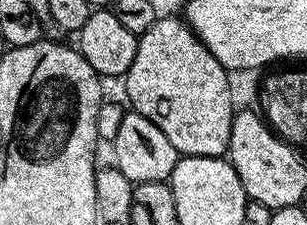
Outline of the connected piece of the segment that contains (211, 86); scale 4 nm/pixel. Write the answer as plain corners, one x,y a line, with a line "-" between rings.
167,16
156,19
153,26
149,26
149,30
145,30
145,34
139,37
139,45
137,46
137,58
133,58
133,66
129,66
125,77
127,83
127,96
131,99
130,107
134,111
139,112
145,118
149,118
149,122
153,122
161,130
161,134
165,134
165,138
169,138
169,142
173,142
173,146
184,156
223,156
231,147
231,121
233,119
233,109
229,96
229,82
227,81
228,69
221,66
221,62
217,62
217,58
213,58
213,54
209,54
209,50
204,46
195,32
182,19

